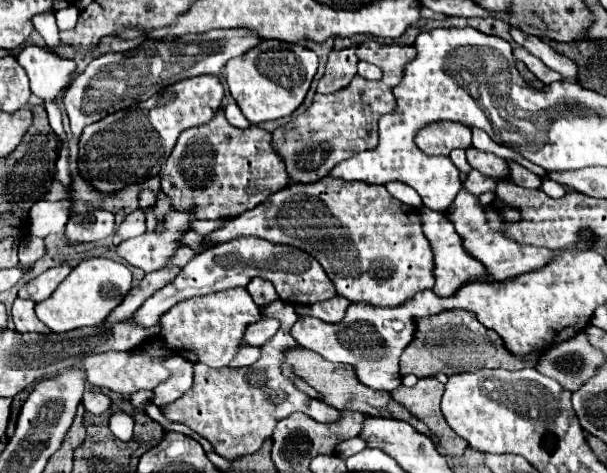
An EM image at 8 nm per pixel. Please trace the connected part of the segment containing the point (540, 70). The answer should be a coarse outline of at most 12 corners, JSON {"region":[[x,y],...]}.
{"region":[[524,47],[514,49],[520,59],[542,83],[550,85],[562,77],[548,69]]}

